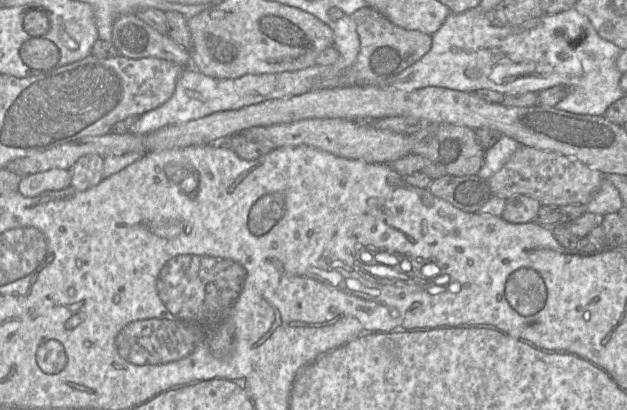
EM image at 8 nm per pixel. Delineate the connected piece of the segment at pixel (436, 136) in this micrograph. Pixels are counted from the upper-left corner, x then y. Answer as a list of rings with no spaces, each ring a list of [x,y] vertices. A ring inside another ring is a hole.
[[[439,125],[409,134],[411,153],[424,156],[445,168],[446,175],[476,175],[481,169],[485,150],[479,144],[475,130],[466,126]]]

